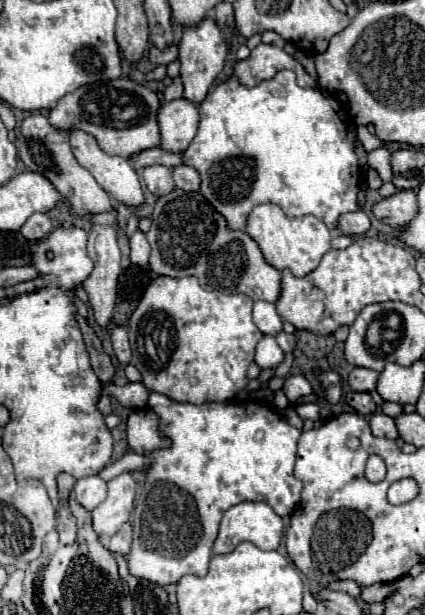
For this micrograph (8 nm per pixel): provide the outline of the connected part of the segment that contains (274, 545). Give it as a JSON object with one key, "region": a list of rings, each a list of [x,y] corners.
{"region":[[[244,501],[238,505],[232,505],[220,521],[220,533],[214,543],[214,553],[216,555],[226,555],[228,551],[234,551],[238,543],[250,541],[260,549],[278,549],[284,537],[284,521],[280,515],[274,513],[274,509],[268,503],[256,503],[256,501]]]}

